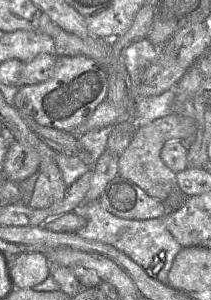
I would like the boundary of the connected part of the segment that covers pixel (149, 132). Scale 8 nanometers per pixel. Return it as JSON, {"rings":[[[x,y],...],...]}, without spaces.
{"rings":[[[171,113],[149,124],[138,125],[130,144],[119,156],[118,174],[134,182],[149,196],[163,201],[177,186],[177,174],[162,160],[161,149],[167,141],[172,139],[178,139],[184,143],[190,142],[195,136],[195,131],[195,120],[183,117],[181,130],[178,116],[171,116]]]}

